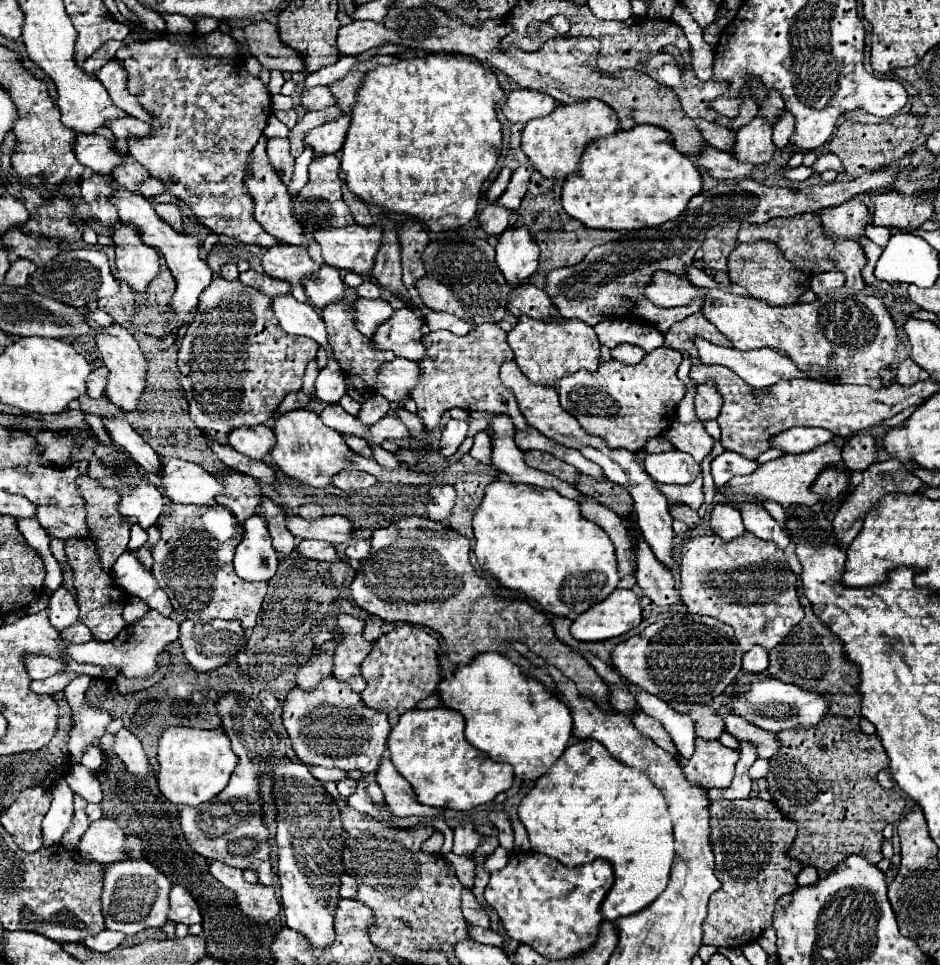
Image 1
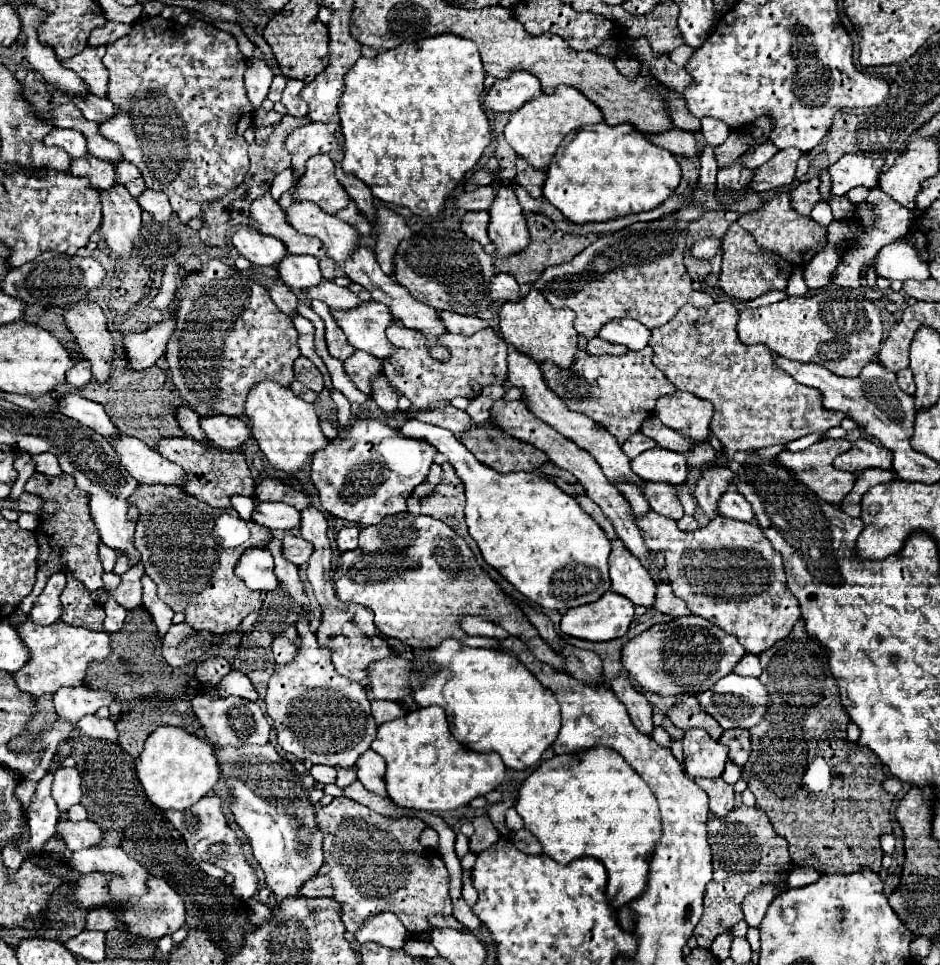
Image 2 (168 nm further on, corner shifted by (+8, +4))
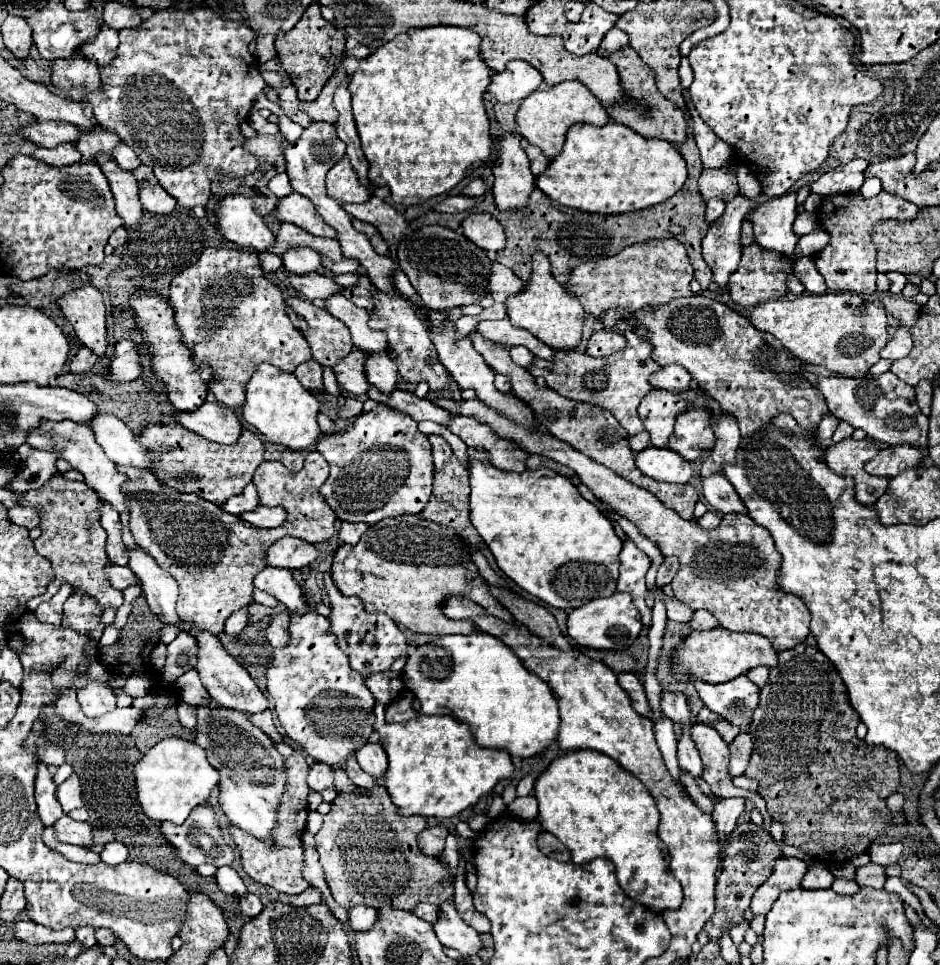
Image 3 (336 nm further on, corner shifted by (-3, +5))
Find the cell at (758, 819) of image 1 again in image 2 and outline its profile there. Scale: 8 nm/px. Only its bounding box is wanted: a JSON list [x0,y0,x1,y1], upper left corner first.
[693,805,791,949]

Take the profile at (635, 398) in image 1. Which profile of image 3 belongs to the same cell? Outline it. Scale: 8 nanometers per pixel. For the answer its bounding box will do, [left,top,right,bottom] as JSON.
[530,332,660,436]

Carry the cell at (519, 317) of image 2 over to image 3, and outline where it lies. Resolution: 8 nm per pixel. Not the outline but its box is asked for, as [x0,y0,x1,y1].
[506,252,584,350]

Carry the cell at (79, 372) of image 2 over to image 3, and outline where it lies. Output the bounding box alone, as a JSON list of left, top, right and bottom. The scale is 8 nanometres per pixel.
[70,348,98,374]

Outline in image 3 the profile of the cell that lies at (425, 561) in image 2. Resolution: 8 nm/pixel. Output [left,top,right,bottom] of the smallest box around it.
[332,514,516,636]

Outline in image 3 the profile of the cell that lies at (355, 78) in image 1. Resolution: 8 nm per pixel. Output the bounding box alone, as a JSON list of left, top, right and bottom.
[300,66,350,124]

